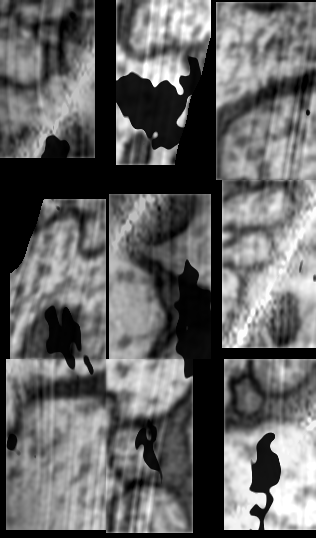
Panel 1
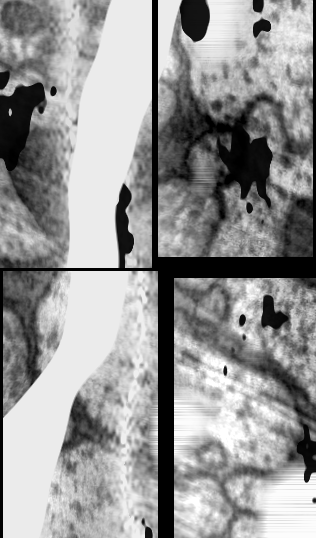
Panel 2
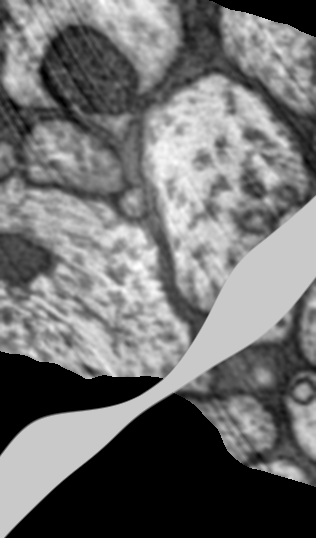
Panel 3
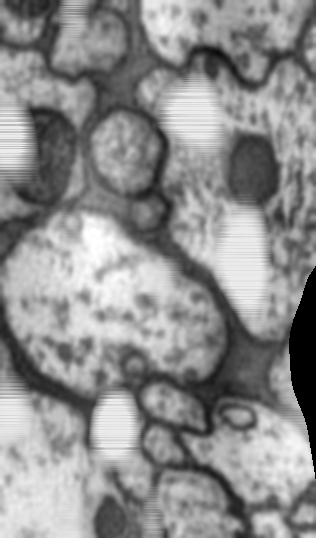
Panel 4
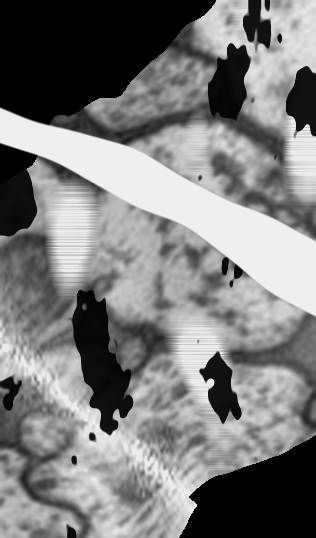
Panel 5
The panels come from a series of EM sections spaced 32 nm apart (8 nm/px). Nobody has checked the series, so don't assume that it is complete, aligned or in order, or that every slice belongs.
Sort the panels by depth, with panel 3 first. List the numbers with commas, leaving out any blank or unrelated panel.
3, 2, 5, 4, 1

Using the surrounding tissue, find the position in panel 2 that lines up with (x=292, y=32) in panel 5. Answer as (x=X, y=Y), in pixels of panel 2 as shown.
(x=78, y=536)

